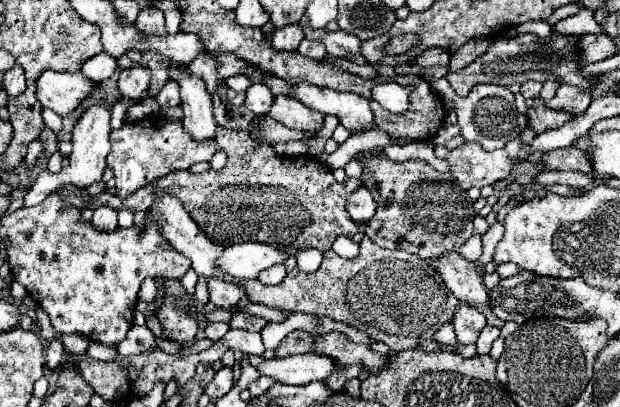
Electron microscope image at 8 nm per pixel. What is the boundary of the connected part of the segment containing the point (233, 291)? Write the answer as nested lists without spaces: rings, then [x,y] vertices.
[[[209,279],[209,301],[221,309],[231,309],[245,297],[245,289],[239,283],[229,283],[221,279]]]

